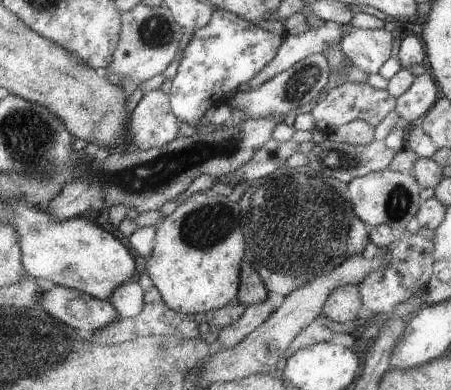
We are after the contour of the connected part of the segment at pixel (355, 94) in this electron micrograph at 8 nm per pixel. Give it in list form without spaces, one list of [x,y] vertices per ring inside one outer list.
[[[346,83],[328,91],[324,100],[317,102],[307,110],[312,112],[317,130],[322,136],[327,137],[338,127],[357,120],[368,121],[372,126],[377,126],[388,113],[396,110],[396,101],[397,99],[386,90],[374,89],[367,84]]]

